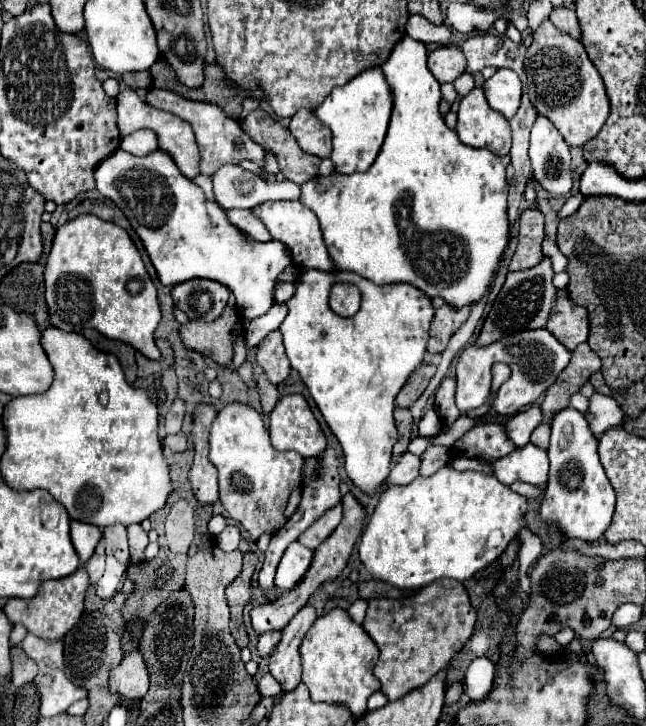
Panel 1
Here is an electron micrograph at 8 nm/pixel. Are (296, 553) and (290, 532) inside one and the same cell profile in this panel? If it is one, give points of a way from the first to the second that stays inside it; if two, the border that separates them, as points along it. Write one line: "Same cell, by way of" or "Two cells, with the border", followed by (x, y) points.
Two cells, with the border (278, 588), (275, 585), (274, 578), (279, 561), (281, 560), (283, 553), (285, 553), (285, 551), (287, 550), (287, 547), (293, 541), (297, 540)

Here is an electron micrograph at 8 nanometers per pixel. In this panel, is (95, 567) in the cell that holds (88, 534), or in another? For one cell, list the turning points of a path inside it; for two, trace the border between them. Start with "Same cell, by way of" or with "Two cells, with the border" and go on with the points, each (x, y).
Two cells, with the border (84, 564), (91, 559), (103, 536)

